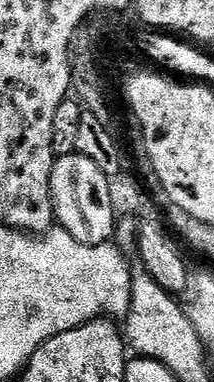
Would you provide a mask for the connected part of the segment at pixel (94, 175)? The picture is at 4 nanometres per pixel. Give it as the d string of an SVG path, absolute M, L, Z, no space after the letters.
M76 151L64 157L56 156L51 176L51 194L58 228L69 231L69 235L73 235L73 239L86 245L105 245L116 236L117 216L110 202L108 174L103 173L101 167L97 167L97 163L93 163L93 159L89 159L84 153Z

